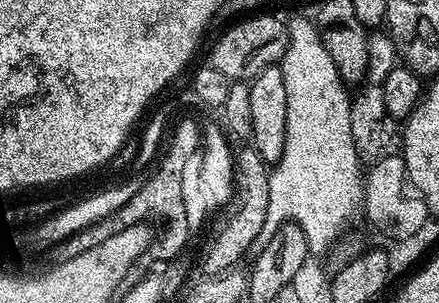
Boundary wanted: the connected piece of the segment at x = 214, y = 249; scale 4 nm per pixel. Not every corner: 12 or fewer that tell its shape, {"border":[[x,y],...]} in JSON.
{"border":[[238,150],[233,196],[214,218],[205,270],[225,273],[259,239],[269,167]]}

